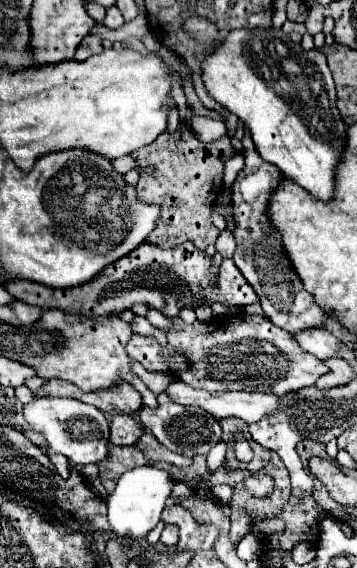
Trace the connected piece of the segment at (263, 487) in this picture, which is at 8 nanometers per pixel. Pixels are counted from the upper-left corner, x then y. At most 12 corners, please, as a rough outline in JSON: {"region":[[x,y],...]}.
{"region":[[268,475],[245,479],[245,489],[255,497],[273,491],[274,481]]}

